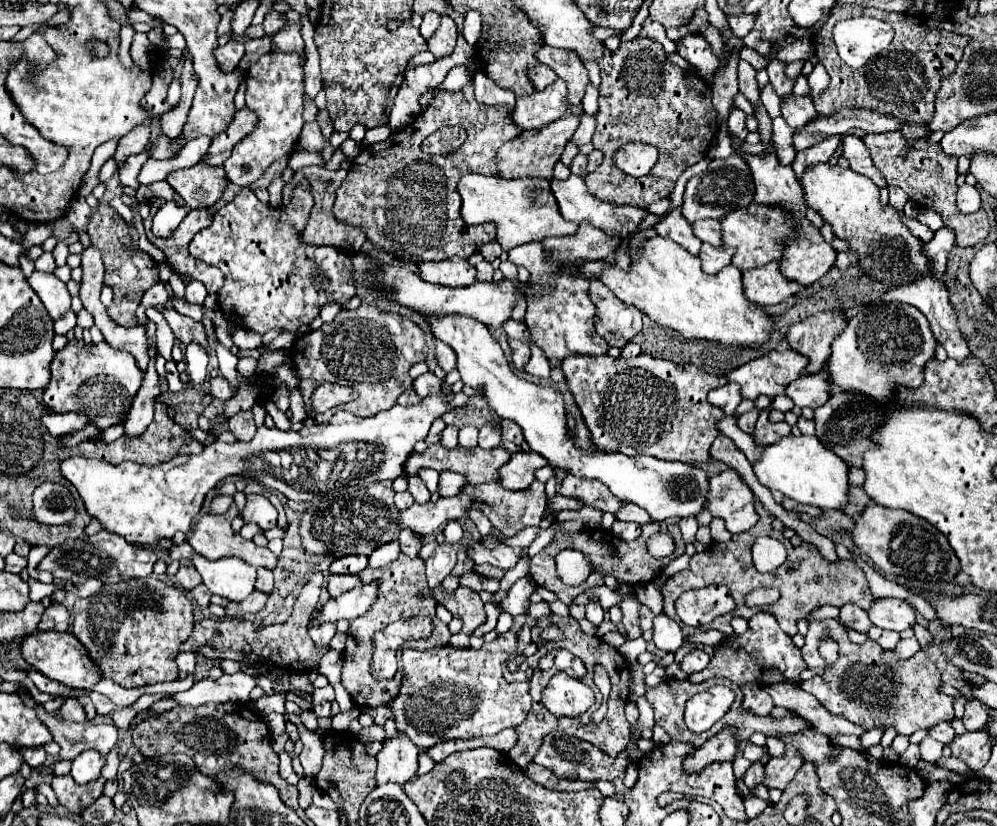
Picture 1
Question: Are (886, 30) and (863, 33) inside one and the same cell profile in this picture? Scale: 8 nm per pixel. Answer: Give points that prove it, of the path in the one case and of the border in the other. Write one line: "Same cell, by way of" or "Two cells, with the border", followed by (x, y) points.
Same cell, by way of (875, 26)

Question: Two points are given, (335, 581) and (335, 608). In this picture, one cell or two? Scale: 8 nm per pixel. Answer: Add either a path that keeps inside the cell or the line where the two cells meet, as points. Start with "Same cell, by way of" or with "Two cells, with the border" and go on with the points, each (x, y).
Two cells, with the border (332, 597), (338, 598), (339, 596), (341, 596), (341, 594), (346, 594), (349, 590), (352, 590), (353, 588), (360, 586), (362, 583)

